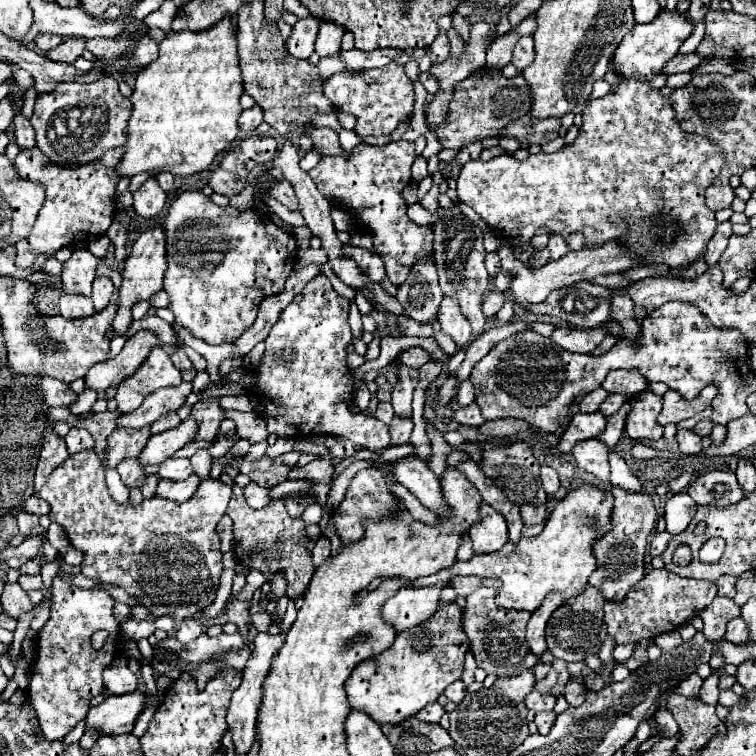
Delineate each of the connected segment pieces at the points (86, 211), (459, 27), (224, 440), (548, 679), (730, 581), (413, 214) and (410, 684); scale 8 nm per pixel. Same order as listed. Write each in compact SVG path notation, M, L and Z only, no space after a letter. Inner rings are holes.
M122 147L106 151L96 161L82 165L82 167L58 167L54 165L46 155L40 153L40 149L22 149L14 161L16 171L22 179L34 181L44 185L46 189L46 201L38 213L38 221L32 227L30 237L18 241L16 247L16 267L20 269L32 269L38 255L54 255L54 251L76 245L80 241L92 241L98 235L104 235L114 219L116 213L116 199L114 189L120 177L114 173L114 167L118 165L122 157Z
M454 13L454 15L452 15L452 27L454 27L456 33L460 35L460 39L464 39L464 43L470 41L470 29L472 29L472 23L470 23L466 17Z
M218 432L216 439L214 439L211 449L208 451L215 459L223 456L228 449L233 446L240 438L237 432L232 437L226 437Z
M554 669L550 670L548 675L536 682L535 688L542 694L549 694L550 690L555 686L557 680L558 680L559 674Z
M722 575L722 577L718 577L718 581L716 581L716 587L718 587L718 595L726 595L726 597L734 597L734 585L736 585L736 581L738 581L738 577L734 577L734 575Z
M414 203L408 207L408 217L416 223L416 225L434 225L434 219L438 217L438 213L442 211L442 207L436 211L436 213L430 213L426 211L420 203Z
M440 603L438 613L442 613L442 615L434 617L428 623L426 631L424 629L402 631L400 635L396 635L394 643L386 651L382 651L374 659L366 659L354 667L352 675L346 681L346 693L348 693L348 701L350 701L352 709L364 711L378 723L400 723L400 721L408 719L410 715L418 713L424 705L434 703L438 699L438 695L450 683L460 679L462 667L464 667L464 655L468 651L468 637L462 629L462 611L456 603ZM424 641L428 641L428 647L418 647Z

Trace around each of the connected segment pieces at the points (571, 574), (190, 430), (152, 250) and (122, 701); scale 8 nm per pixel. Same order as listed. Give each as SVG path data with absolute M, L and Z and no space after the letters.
M582 485L558 501L552 509L544 531L538 537L522 537L516 545L506 543L500 551L474 555L468 561L458 561L450 569L440 569L434 575L422 577L418 581L404 581L406 587L428 587L436 583L448 583L456 575L476 575L498 579L502 585L496 593L496 603L514 611L532 613L538 609L542 599L558 591L566 601L576 597L586 589L590 573L596 569L596 559L592 555L592 541L610 529L612 495L606 495L596 485Z
M186 419L178 427L166 431L166 433L152 435L148 439L148 443L144 445L142 453L138 455L138 465L148 467L148 465L158 465L158 463L166 461L168 457L172 457L174 451L178 451L180 447L190 443L194 439L196 431L198 431L198 423L194 419Z
M156 225L156 227L150 227L150 229L140 233L136 243L132 245L132 253L126 259L124 283L120 287L120 299L118 299L120 309L118 309L118 315L112 323L114 333L126 333L128 325L132 323L132 305L136 301L150 299L156 291L162 289L162 279L164 279L166 269L168 269L168 263L166 263L166 231Z
M144 693L108 695L98 707L92 707L86 715L86 731L98 731L102 735L130 733L136 717L144 709Z

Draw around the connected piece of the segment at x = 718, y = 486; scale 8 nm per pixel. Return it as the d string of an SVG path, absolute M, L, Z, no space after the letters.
M712 469L698 475L686 489L686 493L696 501L696 505L714 505L714 507L728 507L738 503L744 493L738 487L738 479L732 471Z

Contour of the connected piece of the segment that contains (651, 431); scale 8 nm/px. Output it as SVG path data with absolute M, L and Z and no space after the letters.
M646 391L642 397L632 405L632 411L626 419L626 433L632 439L648 439L660 441L664 427L658 425L658 413L662 411L662 397Z

